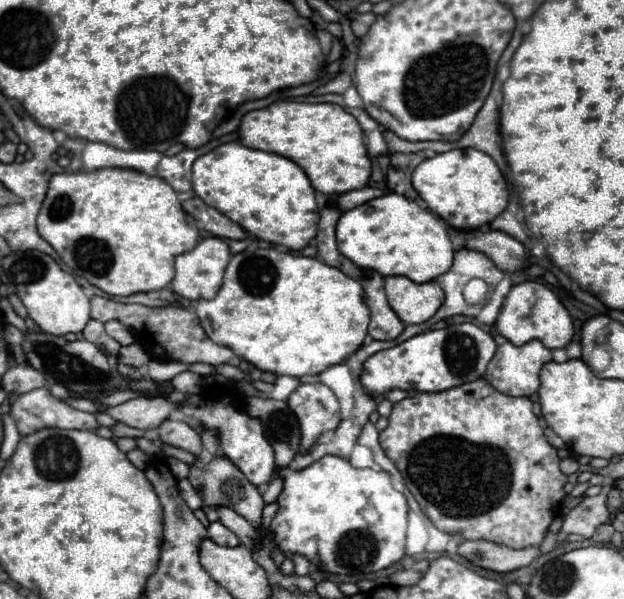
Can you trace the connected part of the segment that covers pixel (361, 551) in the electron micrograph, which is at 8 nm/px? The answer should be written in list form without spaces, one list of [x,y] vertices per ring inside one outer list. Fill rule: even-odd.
[[[324,456],[310,464],[304,470],[280,470],[284,478],[284,490],[278,496],[278,512],[270,524],[276,544],[288,554],[302,554],[316,566],[330,574],[368,574],[396,564],[404,556],[406,526],[408,526],[408,504],[406,496],[394,490],[390,474],[384,470],[372,468],[354,468],[348,460],[336,456]],[[344,552],[358,552],[360,564],[348,564],[348,558],[342,558]]]

